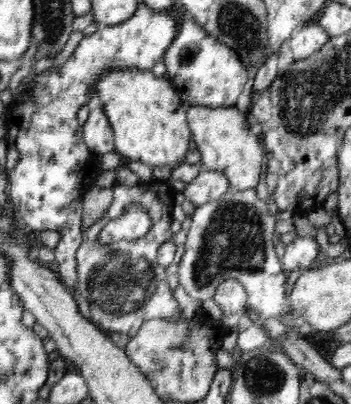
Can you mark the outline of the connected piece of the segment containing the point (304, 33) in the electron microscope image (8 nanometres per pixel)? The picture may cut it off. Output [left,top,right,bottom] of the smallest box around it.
[288,23,329,61]

